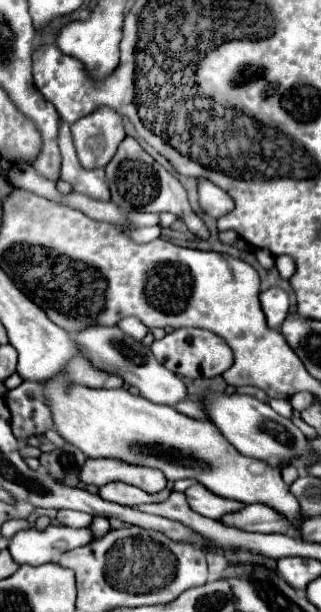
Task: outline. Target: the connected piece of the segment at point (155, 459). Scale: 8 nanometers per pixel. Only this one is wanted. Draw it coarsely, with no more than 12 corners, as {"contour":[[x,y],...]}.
{"contour":[[43,383],[55,429],[93,459],[197,479],[299,529],[285,466],[211,421],[121,389]]}

